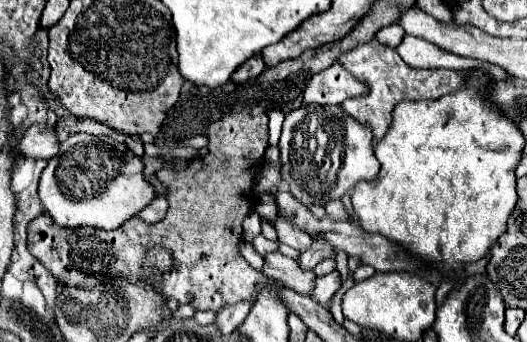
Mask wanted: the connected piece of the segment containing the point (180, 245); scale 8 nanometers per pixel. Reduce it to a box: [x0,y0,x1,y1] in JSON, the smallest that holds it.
[27,107,275,313]

